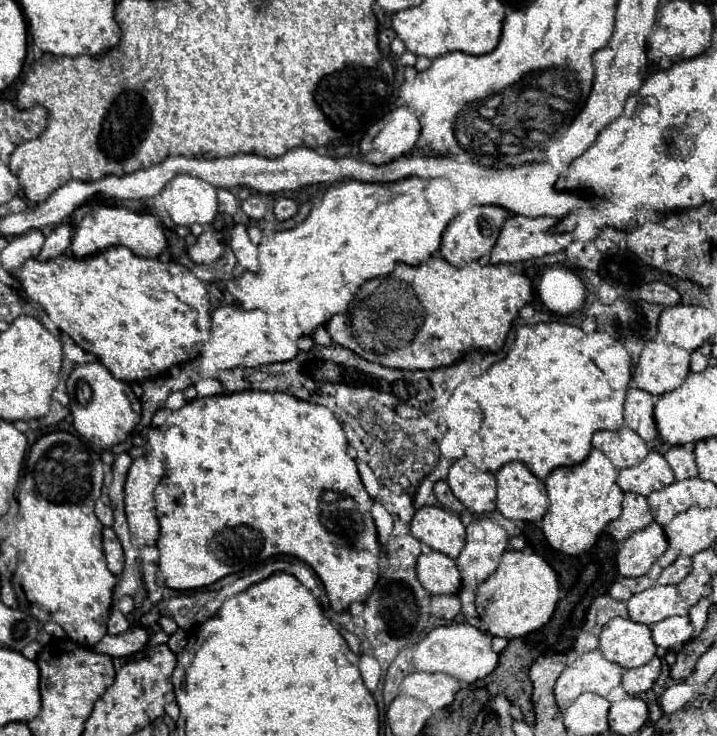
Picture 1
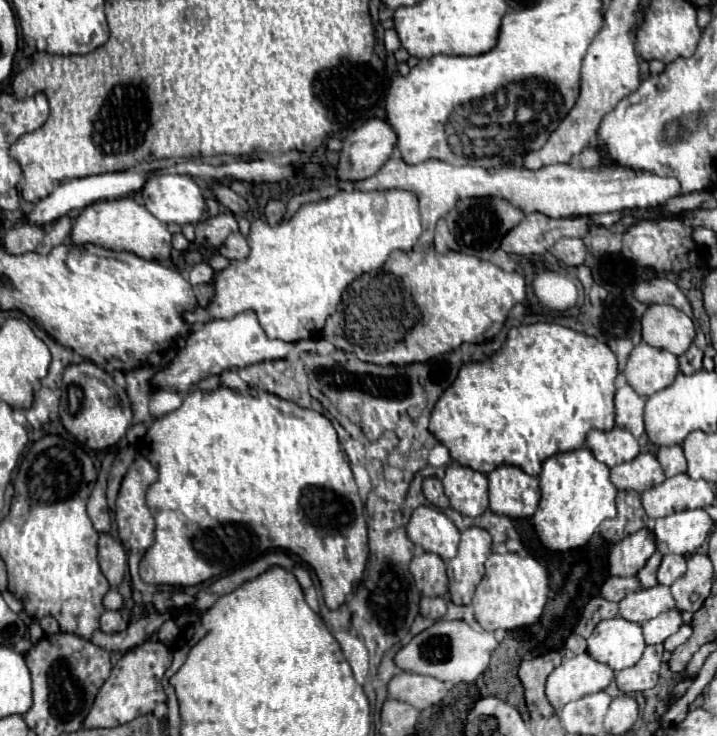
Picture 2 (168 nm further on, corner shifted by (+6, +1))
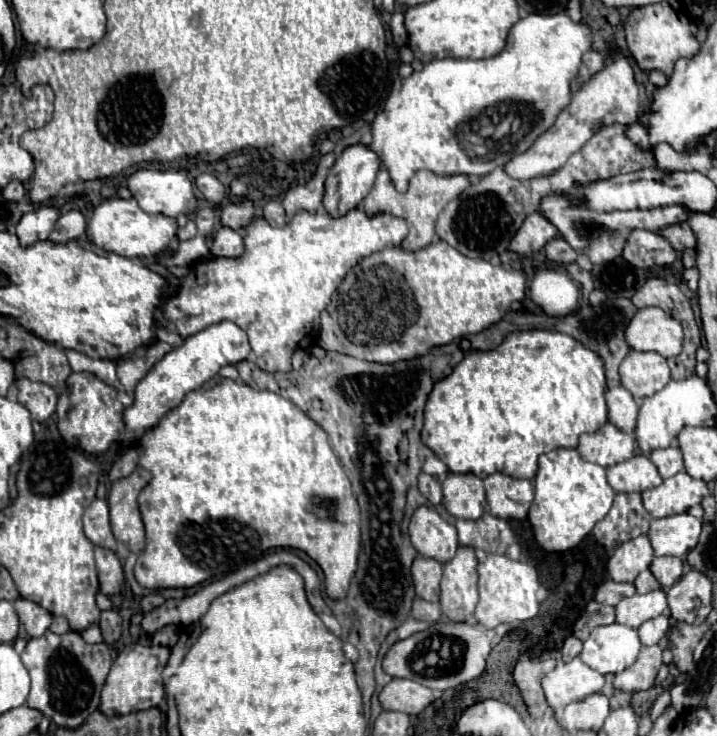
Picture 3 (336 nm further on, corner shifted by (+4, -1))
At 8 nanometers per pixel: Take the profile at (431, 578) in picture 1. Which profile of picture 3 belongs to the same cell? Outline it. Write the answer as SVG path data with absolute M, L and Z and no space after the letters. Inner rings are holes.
M417 556L411 566L411 576L419 598L431 602L439 600L439 582L443 576L443 566L437 560Z

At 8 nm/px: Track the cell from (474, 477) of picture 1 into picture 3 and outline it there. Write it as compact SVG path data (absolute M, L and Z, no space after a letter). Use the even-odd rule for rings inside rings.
M449 474L443 482L443 504L455 518L479 518L487 506L483 480L475 474Z

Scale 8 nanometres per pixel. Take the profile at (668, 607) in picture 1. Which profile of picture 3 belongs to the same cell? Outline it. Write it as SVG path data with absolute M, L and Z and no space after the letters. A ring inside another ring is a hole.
M653 590L649 594L635 594L631 598L623 598L617 606L617 622L639 628L643 622L657 618L667 610L667 594L663 590Z

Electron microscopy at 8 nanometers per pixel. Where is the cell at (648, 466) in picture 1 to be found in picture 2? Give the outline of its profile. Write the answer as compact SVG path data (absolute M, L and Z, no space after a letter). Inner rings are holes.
M649 439L650 448L647 452L641 452L639 444L639 454L623 464L617 464L611 468L611 482L615 484L617 490L635 490L635 492L643 492L645 488L657 486L665 480L663 468L657 462L655 446Z

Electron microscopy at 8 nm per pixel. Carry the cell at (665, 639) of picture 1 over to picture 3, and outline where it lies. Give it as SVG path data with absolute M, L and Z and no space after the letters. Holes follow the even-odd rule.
M669 612L653 618L653 620L647 620L639 626L639 638L641 638L641 644L643 646L653 646L653 644L659 644L659 640L665 636L669 628Z

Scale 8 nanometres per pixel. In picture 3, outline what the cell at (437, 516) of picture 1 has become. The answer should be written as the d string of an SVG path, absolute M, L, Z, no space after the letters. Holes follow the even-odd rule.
M419 506L409 524L409 536L415 550L425 558L435 558L441 564L449 562L459 546L457 530L445 522L433 508Z

